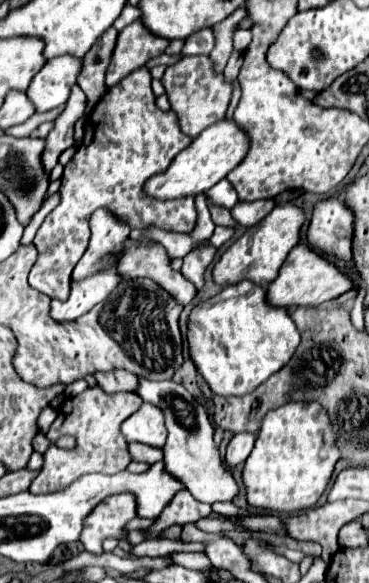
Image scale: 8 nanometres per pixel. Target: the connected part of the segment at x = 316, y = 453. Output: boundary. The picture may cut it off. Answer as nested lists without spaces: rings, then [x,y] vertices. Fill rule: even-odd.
[[[288,402],[266,414],[256,446],[244,462],[242,480],[250,508],[294,514],[312,508],[324,494],[340,460],[328,412],[316,402]]]

